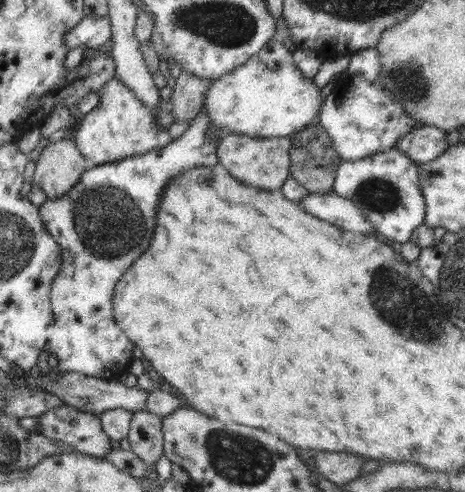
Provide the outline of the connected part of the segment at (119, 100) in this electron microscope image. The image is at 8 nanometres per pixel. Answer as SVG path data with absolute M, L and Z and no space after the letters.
M113 76L98 91L99 104L74 125L78 150L96 165L114 162L132 155L165 147L174 138L161 131L152 111L117 76Z

